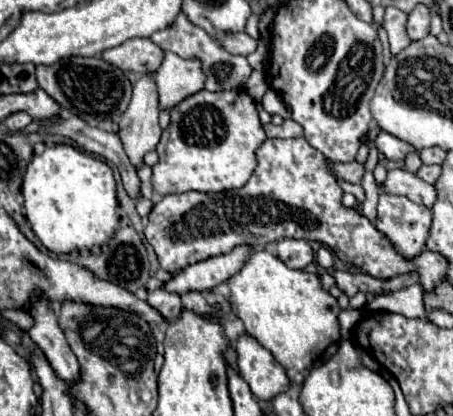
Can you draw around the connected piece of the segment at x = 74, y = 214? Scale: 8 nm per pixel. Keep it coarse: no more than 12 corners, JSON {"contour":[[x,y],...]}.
{"contour":[[69,144],[33,156],[25,216],[55,254],[101,246],[111,168]]}

